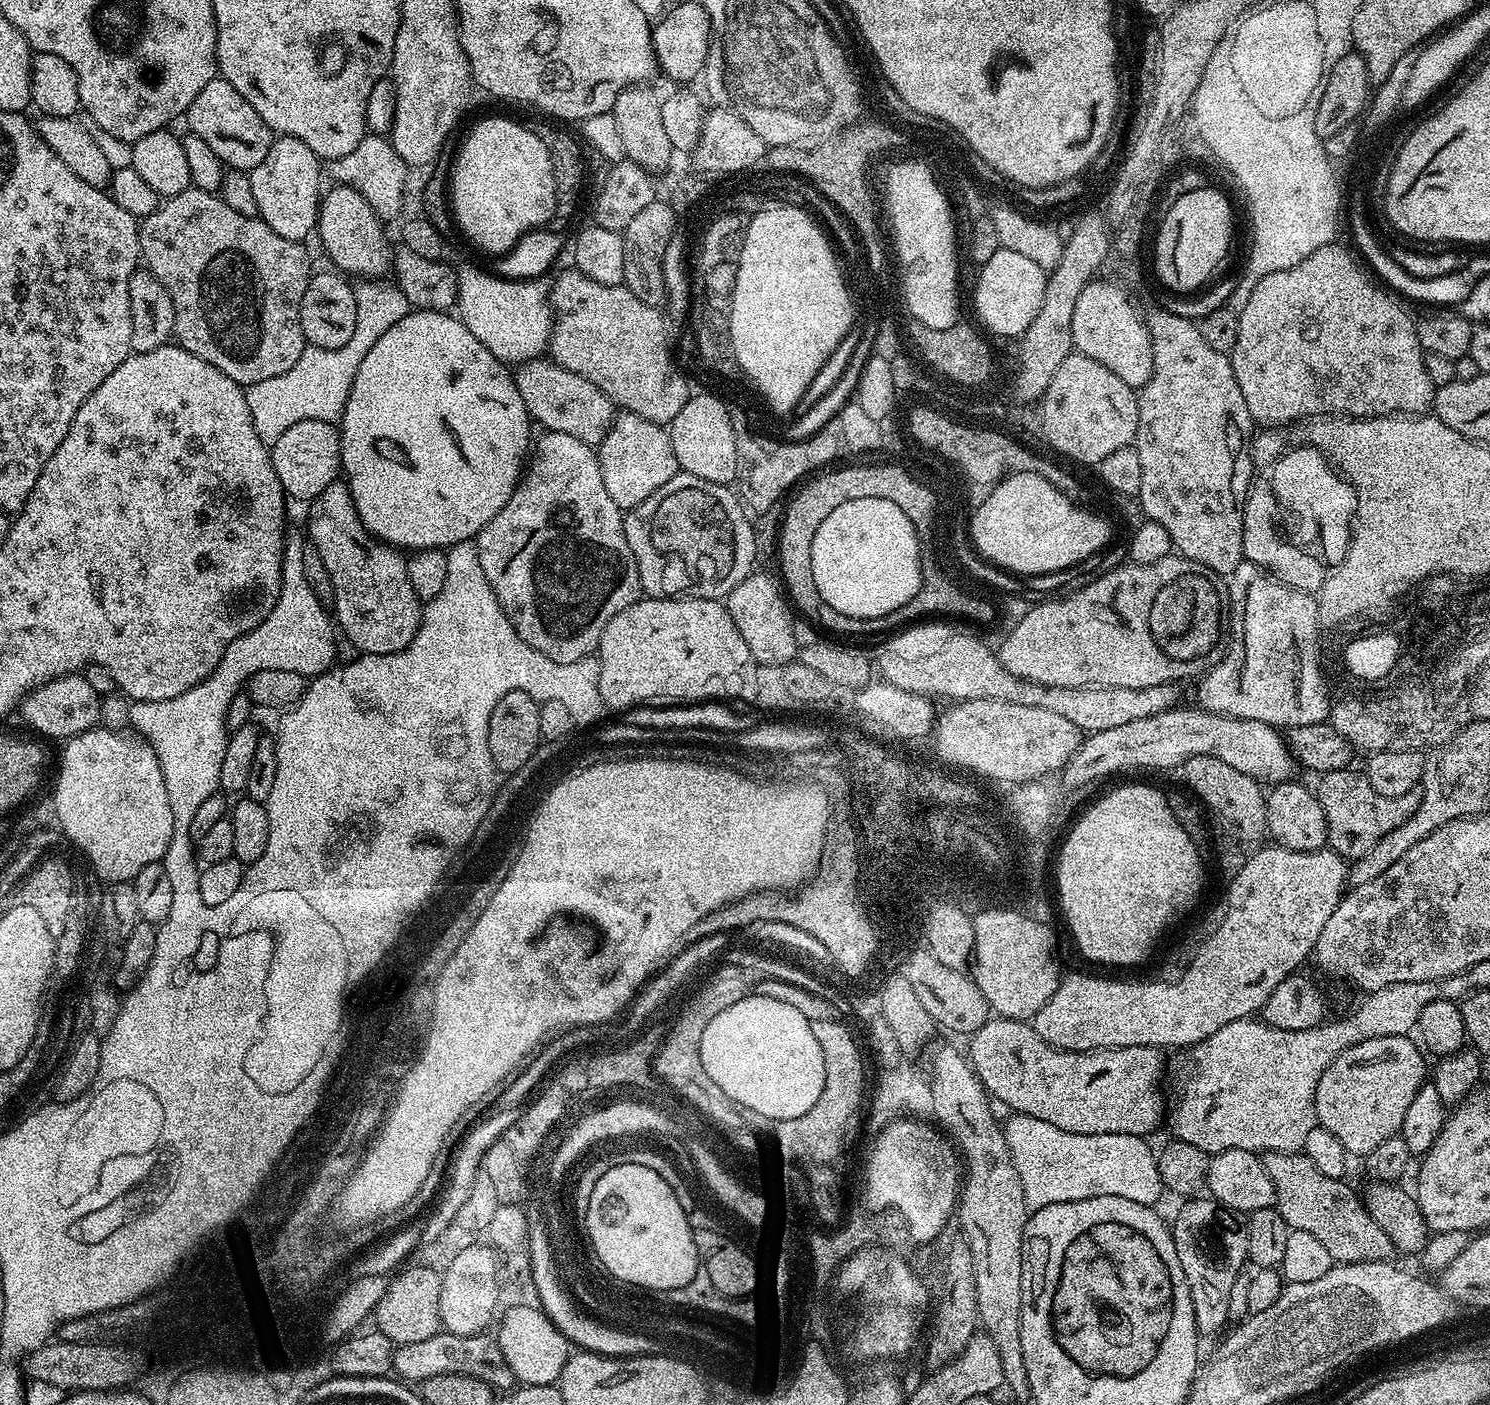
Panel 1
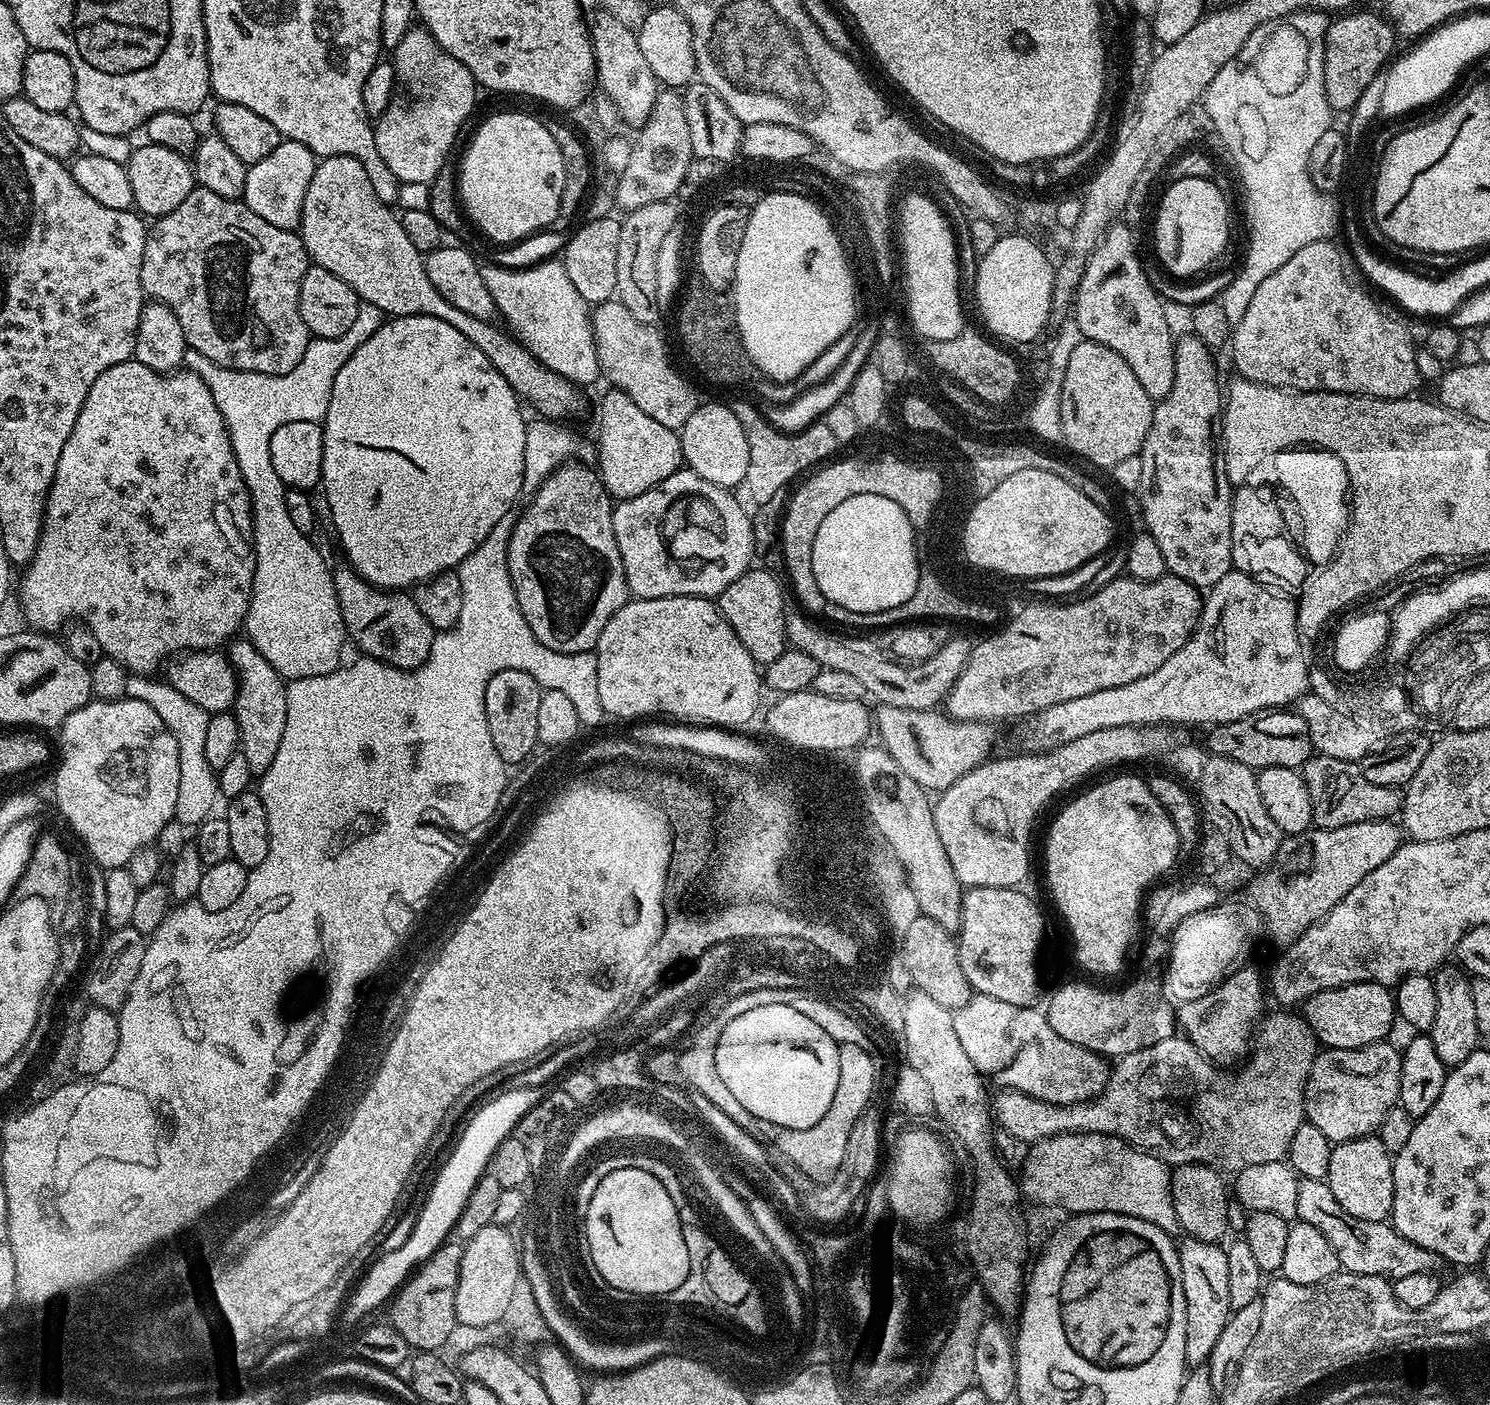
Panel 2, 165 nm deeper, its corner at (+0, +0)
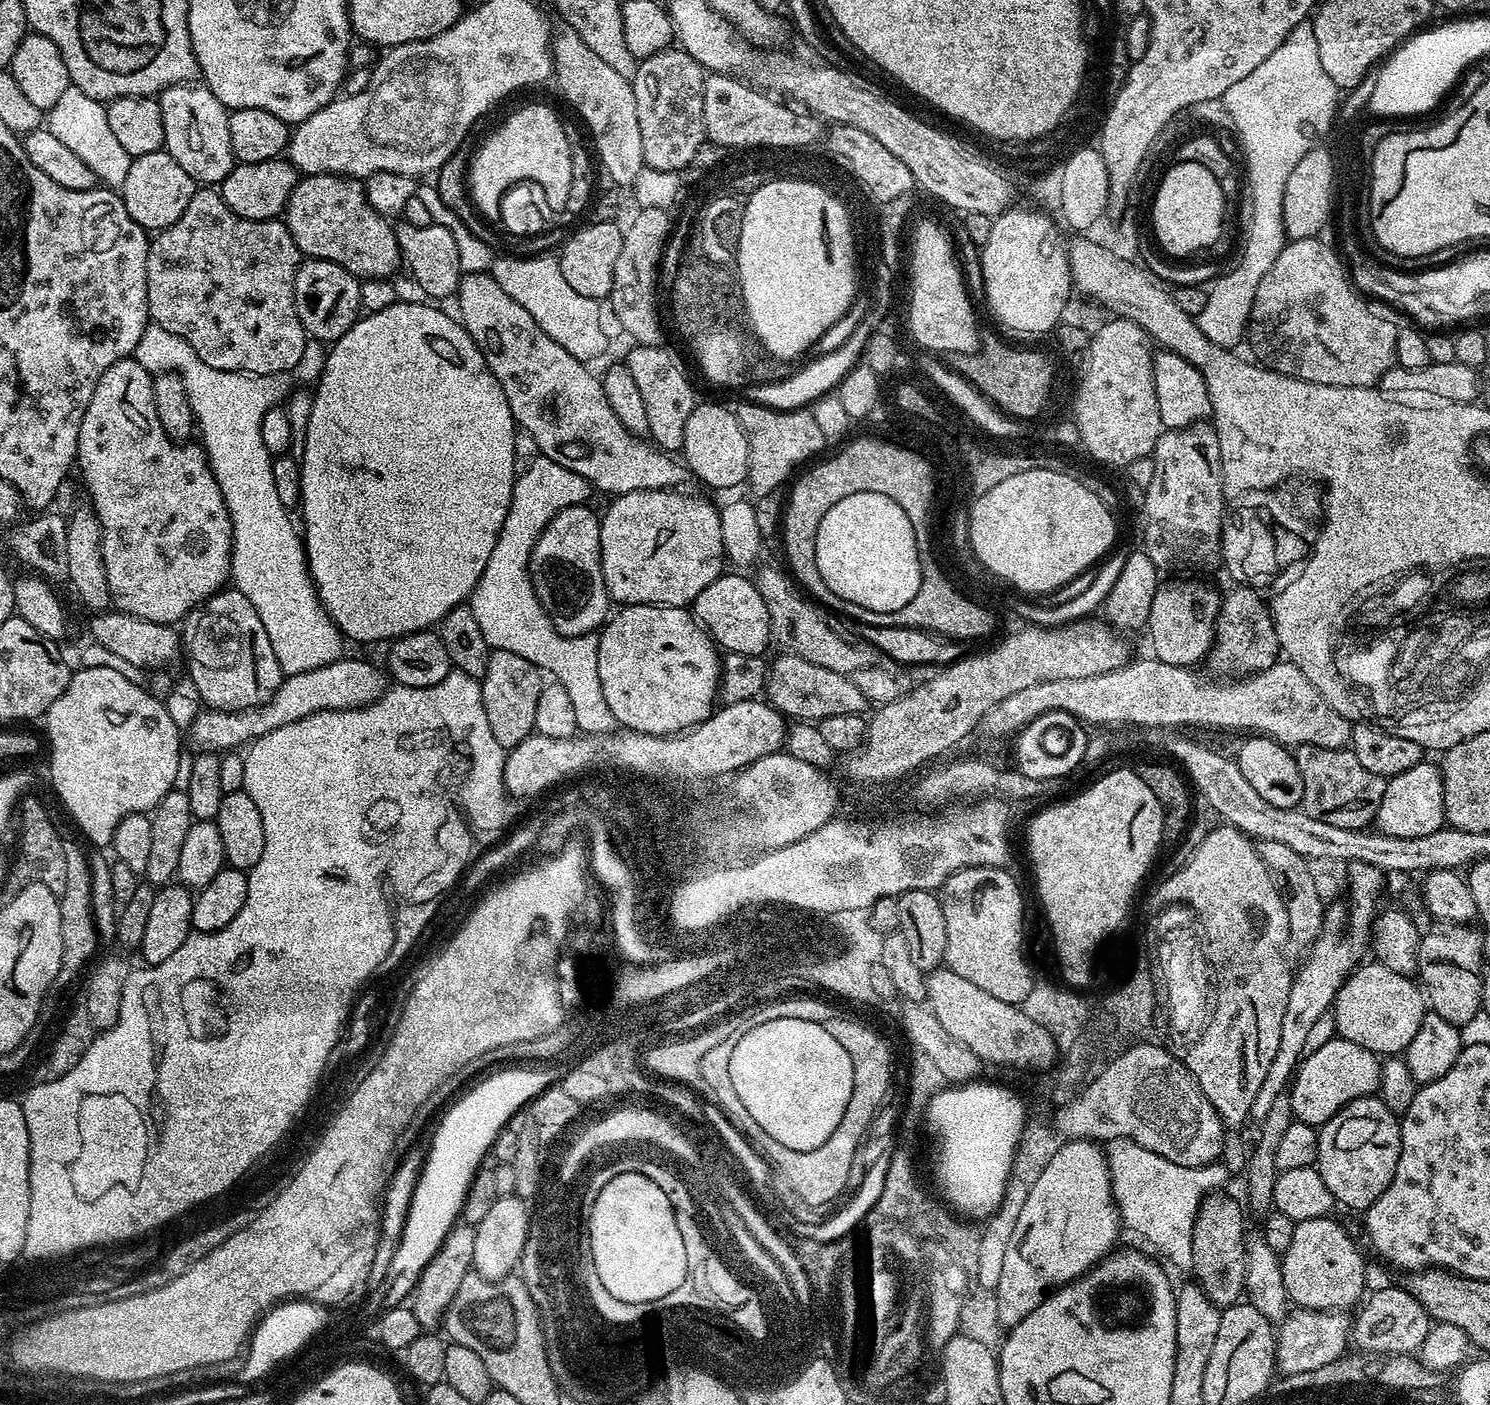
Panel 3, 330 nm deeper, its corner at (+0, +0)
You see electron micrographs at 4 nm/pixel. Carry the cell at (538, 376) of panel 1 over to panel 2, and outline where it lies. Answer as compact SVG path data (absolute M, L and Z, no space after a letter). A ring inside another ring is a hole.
M325 156L317 163L314 178L310 178L310 187L306 190L306 202L302 202L298 229L309 261L315 267L330 270L330 274L338 274L363 303L378 306L385 317L433 316L450 322L454 330L466 334L466 338L490 358L494 370L510 382L527 407L529 404L544 415L541 417L563 422L567 416L578 415L584 408L584 396L577 385L548 369L511 335L499 332L495 323L474 318L474 314L466 314L466 310L458 310L458 306L450 306L450 302L434 290L434 284L426 278L424 256L414 242L406 238L399 215L380 201L364 164L358 156Z

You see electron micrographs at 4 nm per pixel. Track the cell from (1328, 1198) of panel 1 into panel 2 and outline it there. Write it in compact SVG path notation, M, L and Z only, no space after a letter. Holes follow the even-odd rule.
M1300 1180L1296 1215L1299 1223L1314 1226L1314 1230L1322 1230L1322 1238L1334 1246L1334 1254L1338 1254L1343 1271L1384 1276L1395 1282L1409 1274L1435 1273L1436 1267L1441 1267L1442 1261L1438 1254L1426 1250L1426 1246L1410 1242L1410 1238L1398 1234L1391 1223L1366 1222L1362 1218L1354 1218L1354 1214L1346 1214L1346 1209L1338 1206L1338 1198L1330 1194L1330 1186L1323 1180Z

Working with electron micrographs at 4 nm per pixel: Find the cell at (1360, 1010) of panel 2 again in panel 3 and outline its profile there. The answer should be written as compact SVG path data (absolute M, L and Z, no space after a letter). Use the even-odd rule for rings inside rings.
M1379 962L1361 963L1340 987L1330 1013L1336 1023L1336 1036L1375 1052L1381 1058L1396 1058L1405 1052L1418 1034L1426 1011L1421 985L1411 976L1398 974Z

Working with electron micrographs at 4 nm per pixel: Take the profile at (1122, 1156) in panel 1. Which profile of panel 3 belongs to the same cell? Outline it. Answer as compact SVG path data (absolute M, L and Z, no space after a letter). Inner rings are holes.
M1132 1139L1107 1143L1108 1168L1112 1175L1112 1195L1121 1223L1146 1238L1170 1266L1189 1271L1192 1267L1193 1226L1205 1196L1219 1191L1228 1178L1222 1162L1204 1167L1180 1166L1160 1154L1146 1150Z

